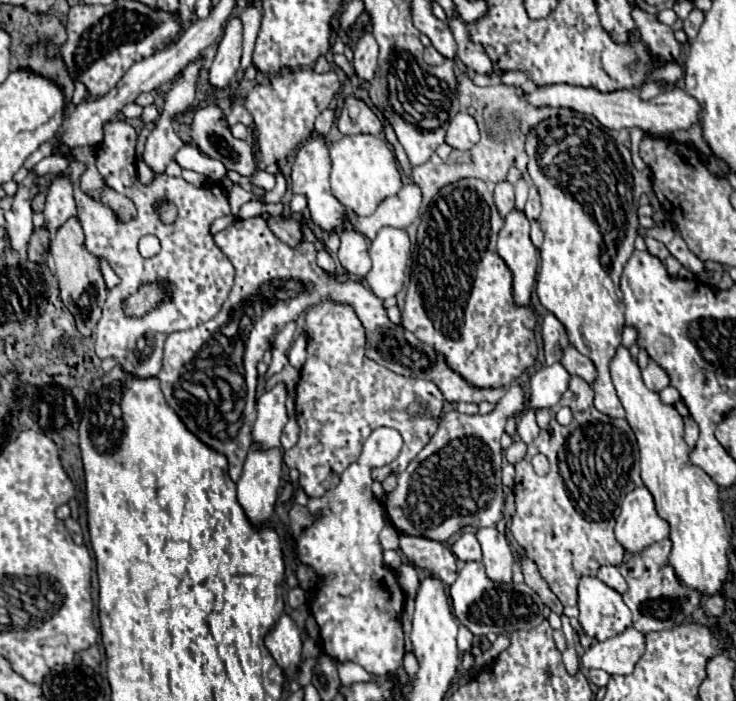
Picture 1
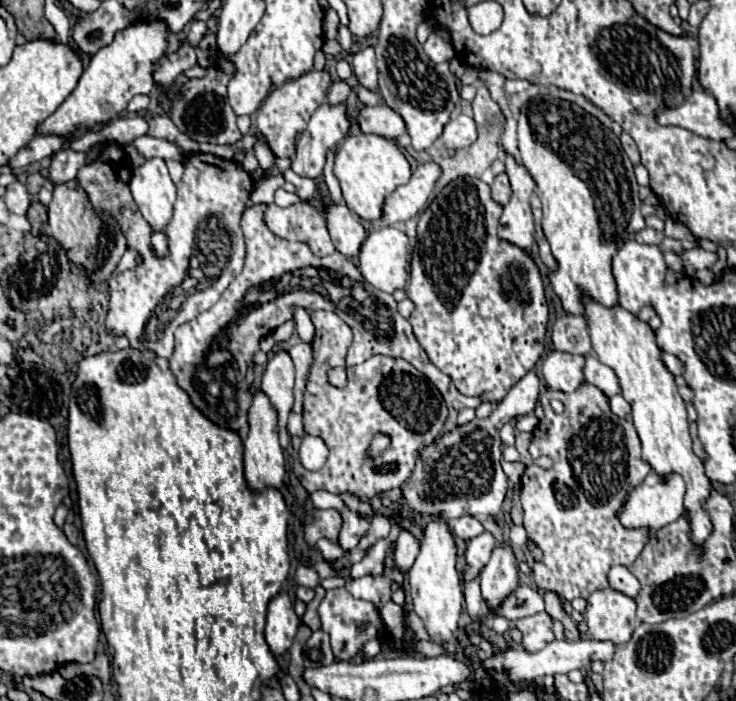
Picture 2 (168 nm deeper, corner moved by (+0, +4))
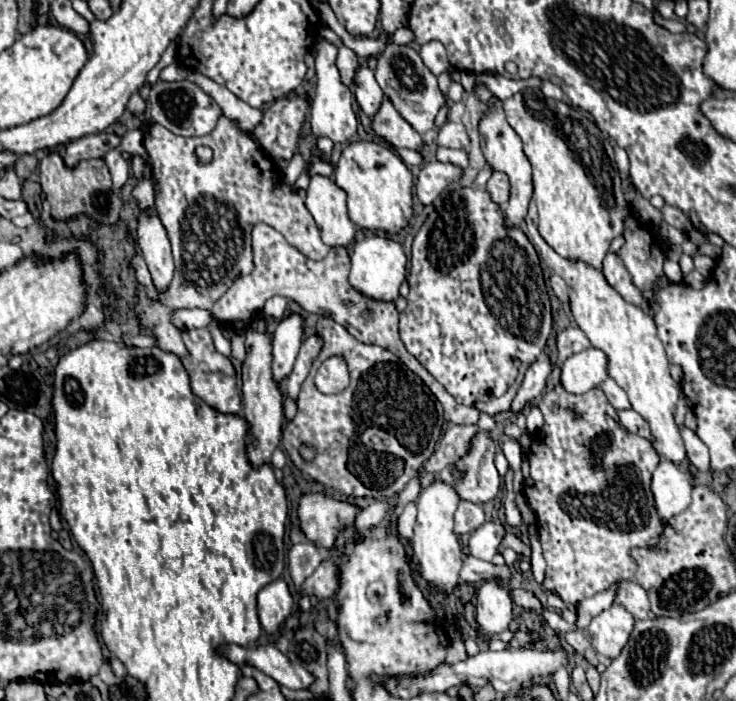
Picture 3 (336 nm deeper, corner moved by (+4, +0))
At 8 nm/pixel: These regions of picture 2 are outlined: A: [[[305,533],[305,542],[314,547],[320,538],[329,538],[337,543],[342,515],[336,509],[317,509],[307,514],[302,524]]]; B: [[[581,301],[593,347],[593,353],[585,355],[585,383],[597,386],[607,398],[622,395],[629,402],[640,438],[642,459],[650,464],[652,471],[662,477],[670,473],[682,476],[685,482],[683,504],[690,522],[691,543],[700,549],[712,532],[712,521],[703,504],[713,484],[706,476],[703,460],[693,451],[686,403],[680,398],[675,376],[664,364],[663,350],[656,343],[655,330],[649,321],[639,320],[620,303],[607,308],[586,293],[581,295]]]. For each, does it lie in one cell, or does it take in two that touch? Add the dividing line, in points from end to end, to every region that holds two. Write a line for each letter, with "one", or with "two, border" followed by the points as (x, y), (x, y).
A: one
B: two, border (592, 353), (613, 371), (618, 379), (621, 394)

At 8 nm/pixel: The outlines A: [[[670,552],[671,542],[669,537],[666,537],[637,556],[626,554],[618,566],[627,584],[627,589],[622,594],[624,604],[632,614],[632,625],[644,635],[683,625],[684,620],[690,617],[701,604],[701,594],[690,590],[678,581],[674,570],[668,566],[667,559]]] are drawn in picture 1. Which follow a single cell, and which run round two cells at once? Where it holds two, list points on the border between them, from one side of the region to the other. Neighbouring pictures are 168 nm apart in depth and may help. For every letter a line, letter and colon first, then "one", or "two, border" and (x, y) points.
A: one

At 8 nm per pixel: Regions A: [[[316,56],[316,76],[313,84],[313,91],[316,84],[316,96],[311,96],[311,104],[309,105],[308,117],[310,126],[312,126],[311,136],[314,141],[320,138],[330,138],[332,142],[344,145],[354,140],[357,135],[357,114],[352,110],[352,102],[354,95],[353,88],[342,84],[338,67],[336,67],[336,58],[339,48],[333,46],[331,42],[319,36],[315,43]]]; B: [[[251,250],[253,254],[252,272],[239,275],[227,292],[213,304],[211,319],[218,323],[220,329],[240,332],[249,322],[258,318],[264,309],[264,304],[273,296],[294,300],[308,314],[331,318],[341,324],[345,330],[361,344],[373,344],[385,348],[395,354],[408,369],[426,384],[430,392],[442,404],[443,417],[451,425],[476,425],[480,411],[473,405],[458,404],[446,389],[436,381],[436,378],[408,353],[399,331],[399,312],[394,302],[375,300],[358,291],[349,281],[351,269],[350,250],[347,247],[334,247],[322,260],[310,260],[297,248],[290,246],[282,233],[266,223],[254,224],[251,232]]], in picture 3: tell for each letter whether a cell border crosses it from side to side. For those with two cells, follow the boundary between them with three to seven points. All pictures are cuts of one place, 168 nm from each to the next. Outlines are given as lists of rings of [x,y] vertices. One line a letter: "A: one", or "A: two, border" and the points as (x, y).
A: one
B: one

